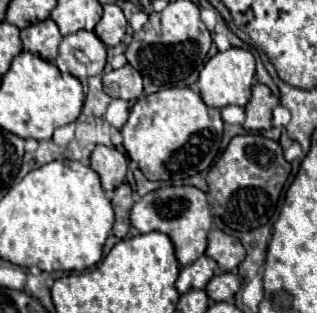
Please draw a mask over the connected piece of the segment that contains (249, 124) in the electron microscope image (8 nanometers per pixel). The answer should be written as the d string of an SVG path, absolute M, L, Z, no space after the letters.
M256 84L252 86L252 98L246 104L246 130L270 130L272 122L272 108L278 104L278 98L270 92L268 86Z

